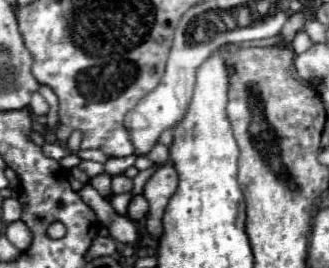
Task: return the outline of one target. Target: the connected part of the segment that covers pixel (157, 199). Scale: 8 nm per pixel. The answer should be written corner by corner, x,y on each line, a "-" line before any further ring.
163,165
161,169
157,169
145,185
143,197
151,205
147,229
153,237
159,237
163,231
161,229
161,217
163,217
163,211
169,203
169,197
175,193
175,189
177,189
177,171
173,165

